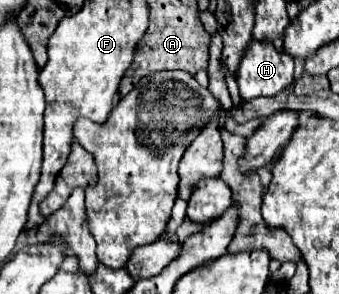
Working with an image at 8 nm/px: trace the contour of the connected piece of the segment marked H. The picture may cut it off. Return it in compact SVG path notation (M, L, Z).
M252 40L246 50L240 70L238 86L242 100L252 100L260 96L276 96L294 80L294 68L290 66L290 56L274 50L270 42Z

